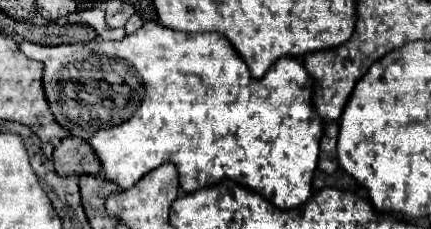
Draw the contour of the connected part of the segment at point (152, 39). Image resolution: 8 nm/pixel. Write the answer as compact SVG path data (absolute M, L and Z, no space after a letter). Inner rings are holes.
M155 21L143 23L133 35L125 35L121 41L89 41L83 45L57 45L57 47L43 47L43 45L23 41L19 47L29 59L43 63L43 91L45 91L45 99L51 107L51 113L55 115L55 121L63 129L67 129L69 135L81 137L83 141L87 141L93 147L97 159L101 161L103 177L111 179L115 185L129 189L145 173L157 169L163 163L173 163L179 171L179 187L185 193L197 191L199 187L215 187L215 183L221 183L223 179L235 179L235 183L243 183L243 187L251 187L251 191L259 191L259 195L263 195L265 199L271 199L271 203L275 203L275 207L279 207L279 209L295 209L311 197L311 179L313 179L313 171L317 167L319 141L323 135L323 121L309 121L315 115L313 105L311 105L313 83L307 77L305 67L301 67L301 63L297 59L283 57L261 79L253 79L249 75L245 61L235 53L233 45L223 35L173 31L173 29L167 29ZM81 67L87 67L87 71L95 71L93 75L89 73L85 77L85 85L83 85Z

